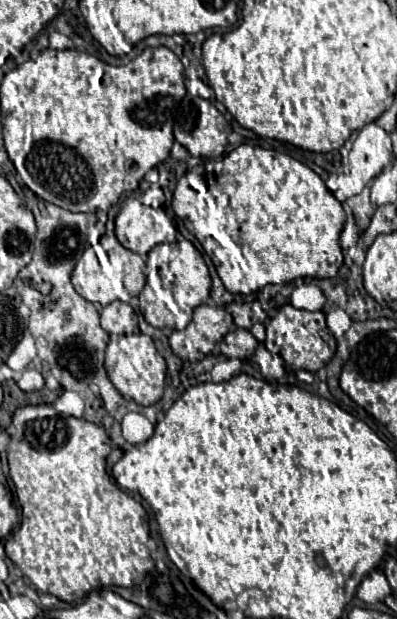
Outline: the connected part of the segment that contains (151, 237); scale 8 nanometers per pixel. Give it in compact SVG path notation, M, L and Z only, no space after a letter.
M128 197L116 217L116 237L126 249L146 257L152 247L176 240L176 226L163 207L154 209Z

